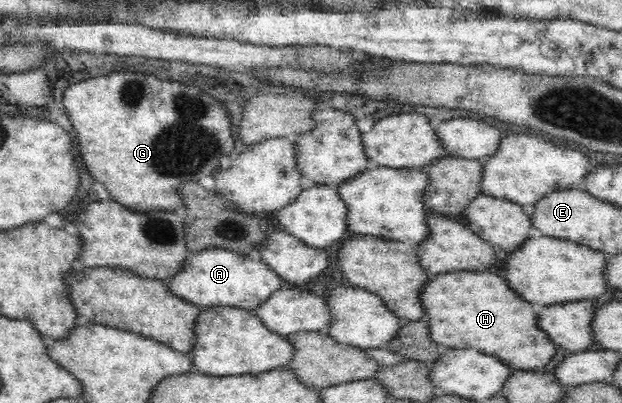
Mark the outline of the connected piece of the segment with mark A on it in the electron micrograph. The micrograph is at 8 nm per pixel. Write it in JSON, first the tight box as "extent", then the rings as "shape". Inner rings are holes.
{"extent":[165,247,282,312],"shape":[[[208,247],[201,252],[195,252],[191,258],[187,256],[181,270],[165,279],[167,289],[172,295],[175,295],[192,305],[199,307],[199,312],[213,306],[237,307],[242,309],[255,310],[261,306],[273,292],[282,288],[281,279],[277,273],[269,268],[266,262],[261,258],[249,256],[236,252],[231,252],[223,247]]]}

